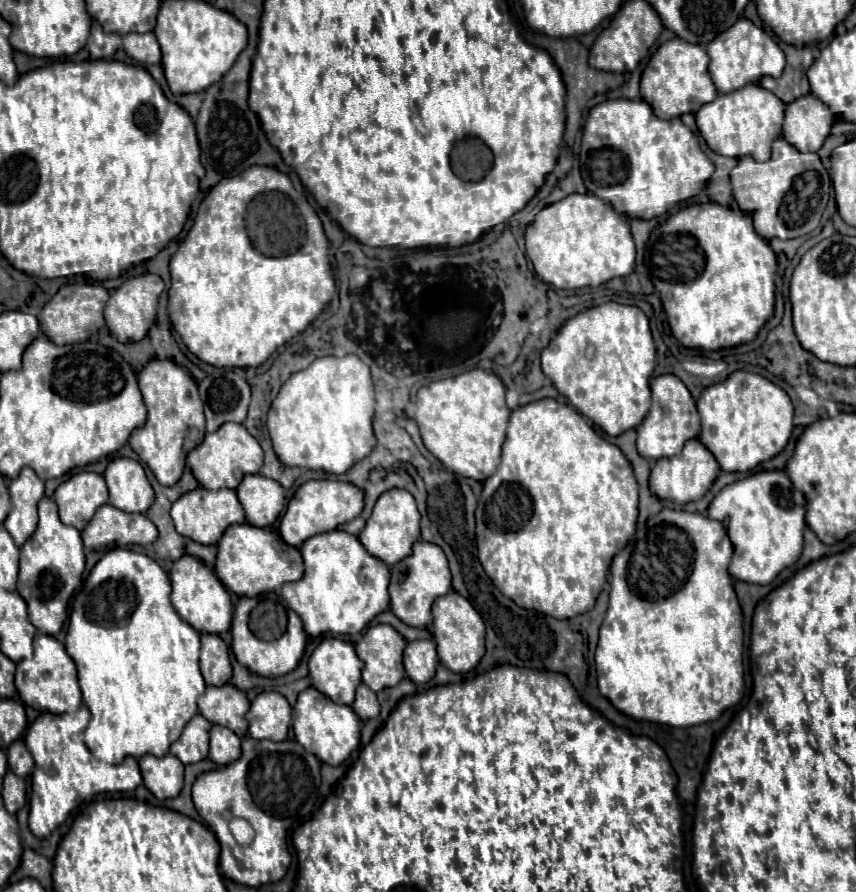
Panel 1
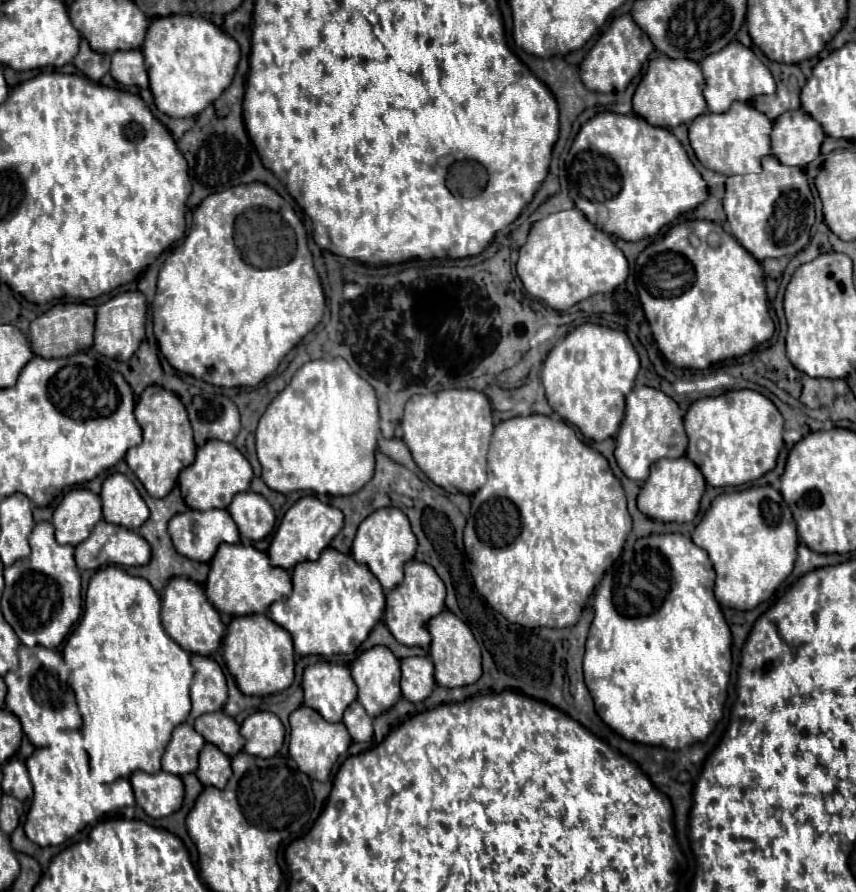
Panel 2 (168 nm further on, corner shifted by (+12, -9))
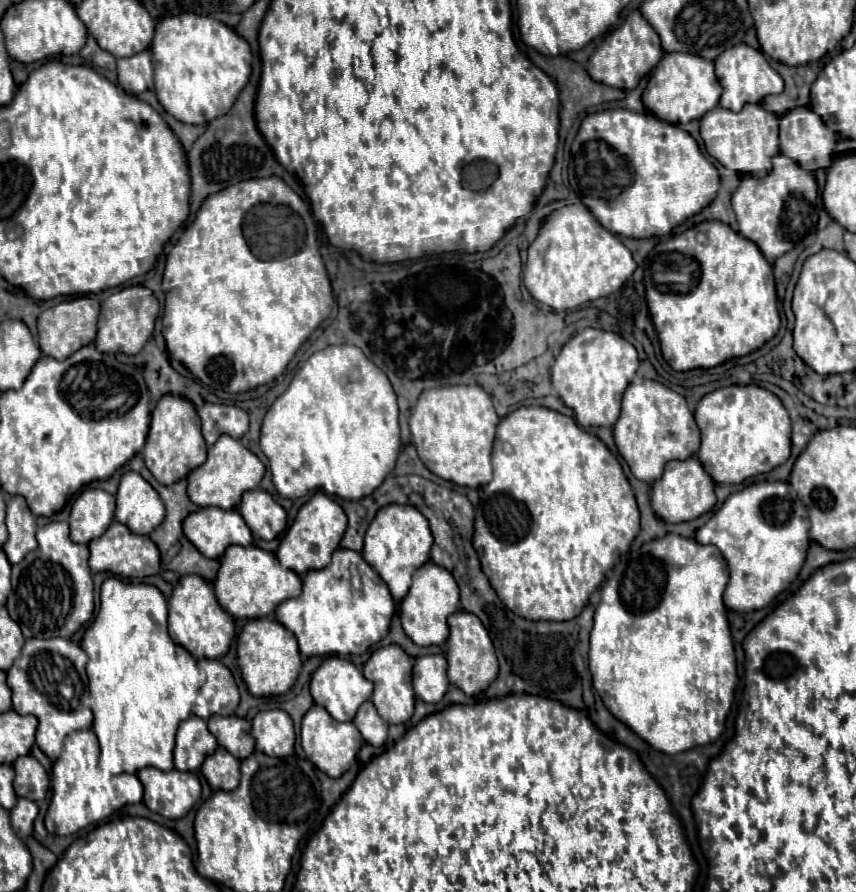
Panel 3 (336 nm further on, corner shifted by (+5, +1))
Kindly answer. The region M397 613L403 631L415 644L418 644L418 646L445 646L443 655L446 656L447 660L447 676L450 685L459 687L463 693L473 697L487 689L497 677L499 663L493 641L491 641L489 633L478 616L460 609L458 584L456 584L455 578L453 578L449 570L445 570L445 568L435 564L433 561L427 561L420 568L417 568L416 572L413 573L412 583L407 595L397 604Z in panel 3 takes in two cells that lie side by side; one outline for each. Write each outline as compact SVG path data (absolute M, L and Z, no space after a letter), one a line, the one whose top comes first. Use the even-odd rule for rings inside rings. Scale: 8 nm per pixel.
M427 561L417 568L413 573L407 595L397 604L397 613L403 631L418 646L445 646L448 635L446 620L457 610L460 610L458 584L449 570L445 570L433 561Z
M457 610L447 618L448 635L445 643L445 653L447 660L447 676L450 685L459 687L468 696L476 696L482 693L499 673L499 663L489 633L479 620L478 616Z

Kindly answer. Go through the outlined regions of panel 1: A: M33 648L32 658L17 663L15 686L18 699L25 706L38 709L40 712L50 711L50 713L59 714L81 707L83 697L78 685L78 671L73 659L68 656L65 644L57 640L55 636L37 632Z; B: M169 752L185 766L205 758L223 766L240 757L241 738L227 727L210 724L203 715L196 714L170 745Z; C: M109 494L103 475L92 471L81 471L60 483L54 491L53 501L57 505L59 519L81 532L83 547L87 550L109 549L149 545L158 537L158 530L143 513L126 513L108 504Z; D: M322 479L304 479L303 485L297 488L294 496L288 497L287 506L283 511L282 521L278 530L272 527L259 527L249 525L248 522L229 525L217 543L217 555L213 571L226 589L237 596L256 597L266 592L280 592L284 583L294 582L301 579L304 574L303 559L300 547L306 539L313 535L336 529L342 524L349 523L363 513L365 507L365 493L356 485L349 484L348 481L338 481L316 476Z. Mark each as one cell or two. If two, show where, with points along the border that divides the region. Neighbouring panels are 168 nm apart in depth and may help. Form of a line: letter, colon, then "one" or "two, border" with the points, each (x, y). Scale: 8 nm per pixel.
A: one
B: two, border (212, 724), (208, 731), (207, 757)
C: two, border (106, 503), (102, 504), (93, 513), (80, 531)
D: two, border (277, 530), (277, 533), (288, 544), (299, 548)

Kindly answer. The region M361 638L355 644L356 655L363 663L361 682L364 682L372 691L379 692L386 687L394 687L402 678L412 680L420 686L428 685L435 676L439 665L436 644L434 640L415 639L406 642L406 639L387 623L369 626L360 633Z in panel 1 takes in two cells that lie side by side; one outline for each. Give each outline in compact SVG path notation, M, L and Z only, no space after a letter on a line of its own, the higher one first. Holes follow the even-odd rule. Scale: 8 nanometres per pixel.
M387 623L369 626L360 633L361 638L355 644L356 655L363 663L361 682L364 682L372 691L379 692L386 687L394 687L402 678L405 678L403 667L403 652L407 645L406 639Z
M415 639L407 642L403 652L405 678L420 686L428 685L439 665L434 640Z

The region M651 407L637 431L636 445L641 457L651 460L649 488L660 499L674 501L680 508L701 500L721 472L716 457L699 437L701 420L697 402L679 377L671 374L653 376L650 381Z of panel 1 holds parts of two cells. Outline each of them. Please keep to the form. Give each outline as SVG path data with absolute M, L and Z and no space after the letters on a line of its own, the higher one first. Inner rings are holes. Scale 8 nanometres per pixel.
M671 374L653 376L650 381L651 407L637 431L636 445L641 457L657 461L662 457L680 454L685 441L699 437L701 420L697 411L697 402L679 377Z
M697 438L685 441L680 454L673 457L662 457L651 464L649 488L652 494L660 499L674 501L680 508L692 501L701 500L711 489L721 472L716 457Z

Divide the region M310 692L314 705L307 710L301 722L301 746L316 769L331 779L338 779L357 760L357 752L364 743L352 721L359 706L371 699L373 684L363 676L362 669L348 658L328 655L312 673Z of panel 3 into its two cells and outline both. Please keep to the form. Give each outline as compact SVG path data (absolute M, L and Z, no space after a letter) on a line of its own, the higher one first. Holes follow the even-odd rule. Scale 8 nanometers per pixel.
M328 655L312 673L310 692L314 704L323 705L332 718L338 722L353 721L359 706L371 699L373 684L363 676L362 669L348 658Z
M314 704L303 716L301 722L301 746L306 758L311 761L316 769L321 770L331 779L338 779L348 771L356 761L356 755L364 743L364 738L355 727L354 722L338 722L332 718L323 705Z

